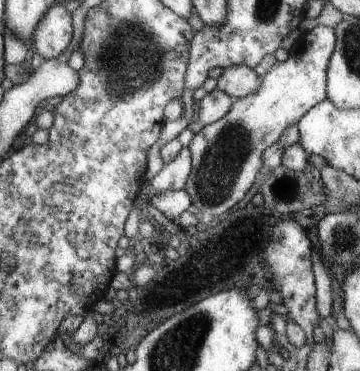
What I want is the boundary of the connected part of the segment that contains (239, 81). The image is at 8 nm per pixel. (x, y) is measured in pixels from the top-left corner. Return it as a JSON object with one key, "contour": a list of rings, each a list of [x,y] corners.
{"contour":[[[247,66],[225,67],[223,74],[217,79],[218,90],[228,96],[241,99],[256,91],[263,83],[263,78]]]}

